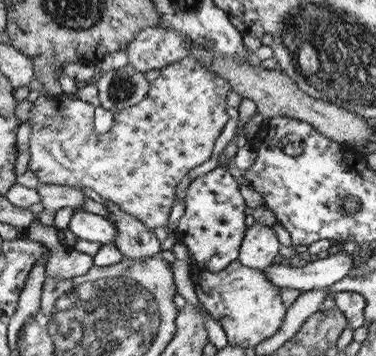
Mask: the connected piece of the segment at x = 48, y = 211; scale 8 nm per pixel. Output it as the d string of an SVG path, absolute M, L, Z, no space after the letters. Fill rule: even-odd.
M38 184L35 187L39 200L43 205L43 211L38 214L39 222L47 225L47 220L52 220L59 208L71 208L71 210L84 210L83 200L88 198L80 187L57 186L53 184Z

